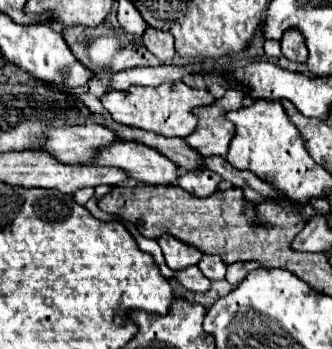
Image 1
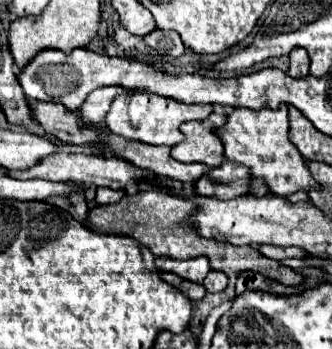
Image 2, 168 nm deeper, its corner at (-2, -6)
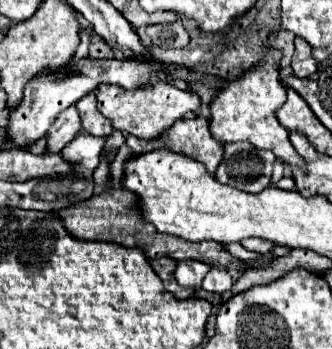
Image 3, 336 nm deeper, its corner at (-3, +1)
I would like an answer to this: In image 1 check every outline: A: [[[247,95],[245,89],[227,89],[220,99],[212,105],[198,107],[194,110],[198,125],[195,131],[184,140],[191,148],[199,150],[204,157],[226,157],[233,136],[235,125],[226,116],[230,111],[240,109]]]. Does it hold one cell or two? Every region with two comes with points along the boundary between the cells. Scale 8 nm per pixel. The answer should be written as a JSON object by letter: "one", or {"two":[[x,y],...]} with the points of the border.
{"A":"one"}

